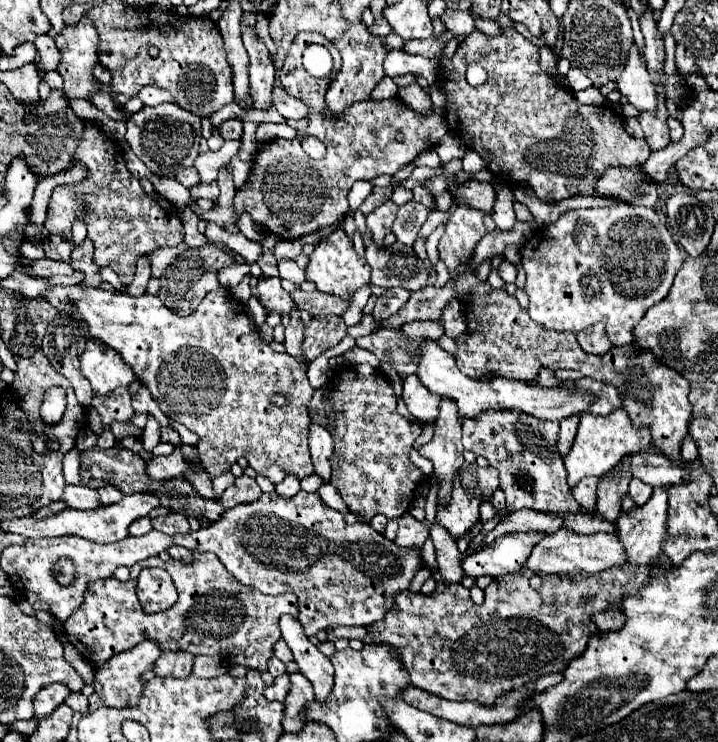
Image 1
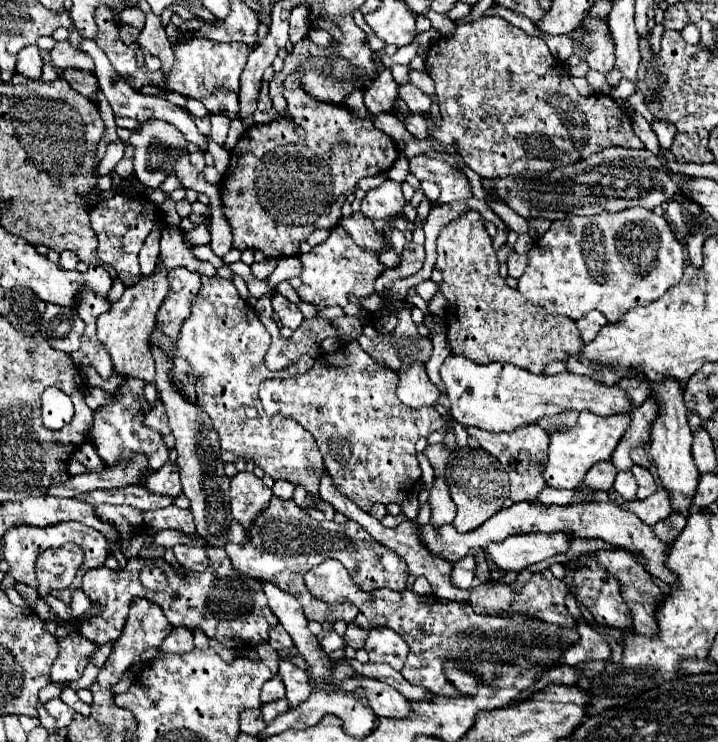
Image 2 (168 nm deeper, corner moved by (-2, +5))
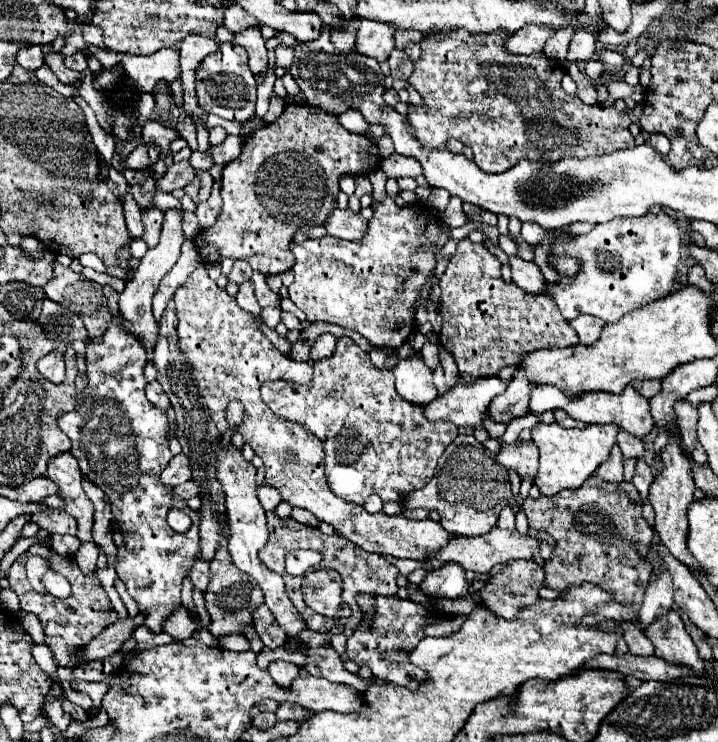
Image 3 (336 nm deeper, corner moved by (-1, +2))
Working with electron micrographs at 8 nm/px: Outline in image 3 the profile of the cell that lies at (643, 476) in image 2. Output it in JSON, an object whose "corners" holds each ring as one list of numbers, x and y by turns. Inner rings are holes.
{"corners":[[640,459,640,461,636,463,636,473,634,473,632,483,634,483,634,487,638,489,640,499,642,499,644,503,646,503,646,499,648,499,648,487,650,487,652,479,654,479,654,471,652,471,652,467,650,467,644,459]]}

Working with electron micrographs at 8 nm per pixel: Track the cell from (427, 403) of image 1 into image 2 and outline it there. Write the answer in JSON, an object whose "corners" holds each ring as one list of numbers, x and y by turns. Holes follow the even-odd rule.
{"corners":[[423,364,401,366,397,374,399,374,397,396,405,406,423,408,423,406,433,406,439,400,441,392,427,378]]}

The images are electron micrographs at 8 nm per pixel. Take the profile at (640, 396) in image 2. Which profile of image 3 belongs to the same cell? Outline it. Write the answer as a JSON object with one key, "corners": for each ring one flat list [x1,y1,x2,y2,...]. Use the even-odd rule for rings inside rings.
{"corners":[[652,379,652,381,632,381,632,385,646,399,652,399,660,391,660,379]]}

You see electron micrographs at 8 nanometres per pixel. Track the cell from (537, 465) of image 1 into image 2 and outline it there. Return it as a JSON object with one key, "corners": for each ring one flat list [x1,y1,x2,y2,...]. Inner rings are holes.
{"corners":[[525,424,521,428,515,428,513,432,485,432,481,428,467,428,465,426,467,436,475,438,483,450,491,452,491,456,495,456,501,466,507,470,509,474,509,482,511,482,511,490,509,490,509,498,513,502,533,502,537,500,539,492,547,488,545,478,541,476,541,472,545,472,545,460,549,454,549,432,543,430,539,424]]}

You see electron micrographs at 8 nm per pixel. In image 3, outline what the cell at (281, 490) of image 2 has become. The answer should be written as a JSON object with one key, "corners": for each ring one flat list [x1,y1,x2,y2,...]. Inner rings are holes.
{"corners":[[260,485,258,487,258,499,260,499,264,511,274,511,280,503,280,493,270,485]]}

